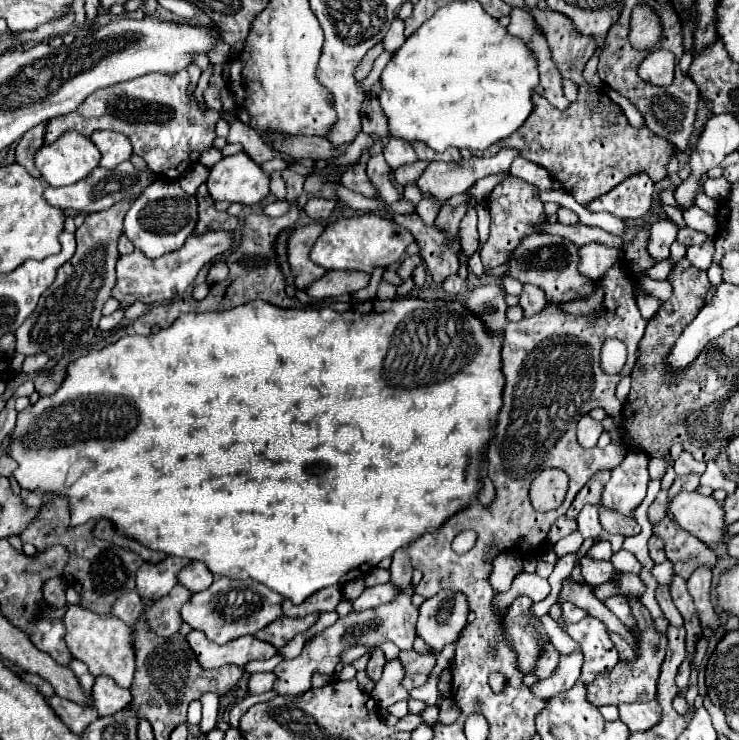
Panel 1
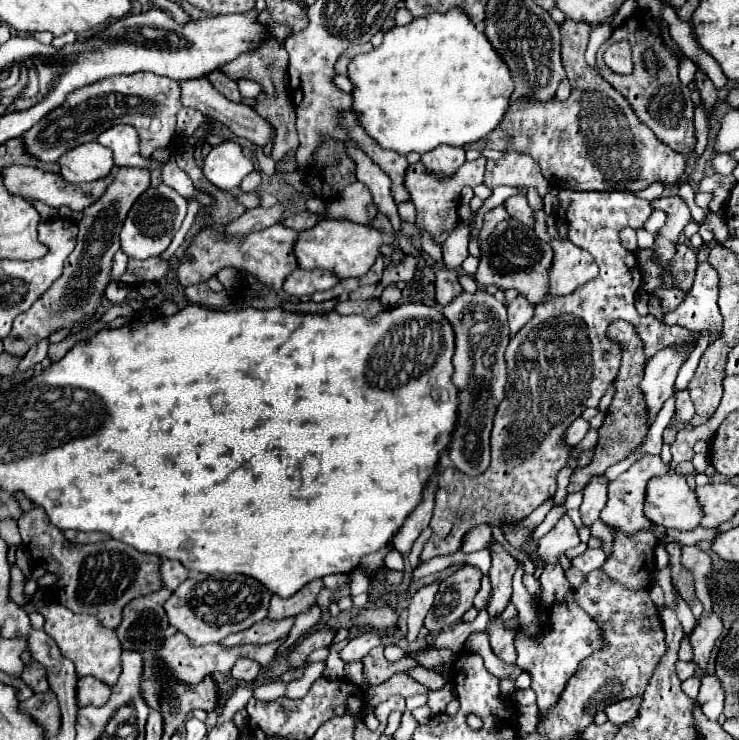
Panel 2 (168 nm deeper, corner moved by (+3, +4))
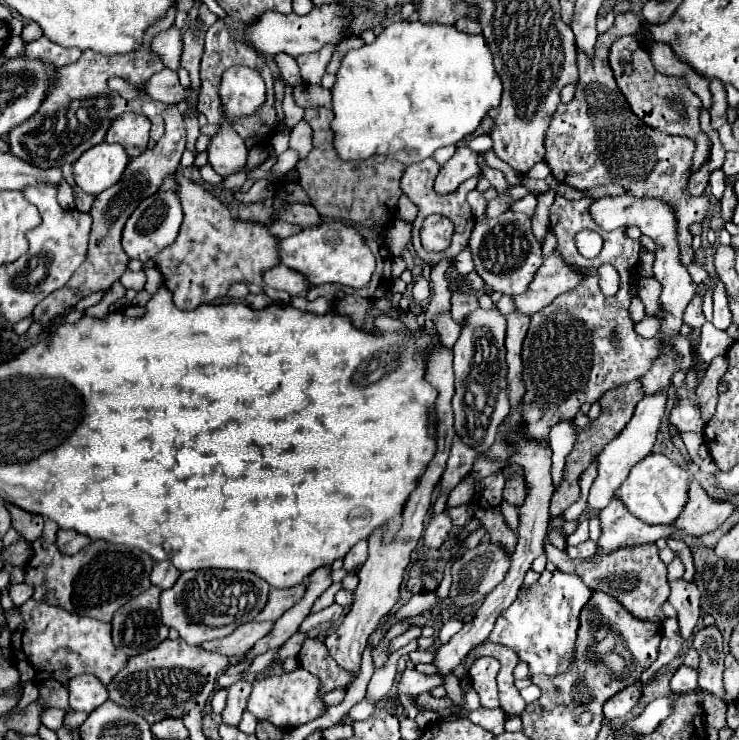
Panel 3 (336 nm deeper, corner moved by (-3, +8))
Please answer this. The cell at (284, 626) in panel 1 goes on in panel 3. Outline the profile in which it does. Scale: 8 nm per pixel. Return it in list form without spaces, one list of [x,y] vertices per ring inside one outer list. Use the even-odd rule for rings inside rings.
[[[270,621],[258,623],[244,623],[240,627],[236,627],[236,631],[232,631],[232,635],[222,637],[222,639],[214,639],[214,641],[206,641],[200,647],[206,651],[214,651],[214,653],[222,653],[222,655],[236,655],[240,657],[244,651],[248,651],[258,639],[262,639],[264,635],[268,635],[272,629]]]

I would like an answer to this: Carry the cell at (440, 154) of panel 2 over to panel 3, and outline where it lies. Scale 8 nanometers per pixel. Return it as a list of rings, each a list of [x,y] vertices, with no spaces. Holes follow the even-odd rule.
[[[458,147],[456,153],[442,165],[434,189],[440,191],[440,195],[450,195],[452,191],[456,191],[456,187],[460,187],[462,181],[478,177],[480,167],[476,165],[476,157],[478,155],[472,149]]]

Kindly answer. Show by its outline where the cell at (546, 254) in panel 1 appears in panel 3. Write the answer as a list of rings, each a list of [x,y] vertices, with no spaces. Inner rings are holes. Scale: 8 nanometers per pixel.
[[[508,211],[494,219],[490,219],[490,217],[478,219],[472,229],[468,247],[472,251],[476,273],[486,281],[486,285],[490,289],[494,289],[502,295],[524,293],[526,287],[530,285],[534,273],[542,265],[542,245],[532,235],[530,217],[524,213]]]

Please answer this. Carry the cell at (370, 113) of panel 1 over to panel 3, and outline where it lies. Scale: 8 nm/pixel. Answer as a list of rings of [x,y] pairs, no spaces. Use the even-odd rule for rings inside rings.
[[[178,171],[172,173],[178,183],[180,203],[184,207],[184,223],[176,241],[152,257],[154,265],[164,275],[164,285],[174,295],[174,305],[178,309],[196,309],[198,305],[212,303],[228,295],[232,283],[256,283],[264,287],[266,295],[278,303],[288,305],[290,295],[278,293],[264,285],[262,273],[276,267],[278,241],[270,235],[268,225],[240,221],[228,213],[228,209],[202,185],[182,177]]]

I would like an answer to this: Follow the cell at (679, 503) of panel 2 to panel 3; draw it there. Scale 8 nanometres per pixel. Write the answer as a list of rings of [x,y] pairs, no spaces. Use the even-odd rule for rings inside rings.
[[[650,453],[648,457],[644,457],[640,463],[636,463],[632,467],[628,479],[614,493],[614,497],[620,497],[624,507],[632,515],[642,519],[644,523],[668,525],[668,523],[672,523],[680,515],[680,511],[686,505],[688,483],[690,483],[690,477],[688,477],[688,471],[684,467],[680,467],[674,461],[670,461],[662,453]]]

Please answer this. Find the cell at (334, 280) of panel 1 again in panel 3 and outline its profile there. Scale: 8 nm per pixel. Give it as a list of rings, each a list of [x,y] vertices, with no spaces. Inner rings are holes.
[[[276,265],[264,273],[264,283],[276,291],[286,291],[290,295],[304,295],[308,291],[308,281],[298,271],[284,265]]]

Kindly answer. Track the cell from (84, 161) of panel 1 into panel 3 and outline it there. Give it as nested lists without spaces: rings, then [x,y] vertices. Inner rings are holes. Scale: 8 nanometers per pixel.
[[[102,141],[98,147],[88,149],[74,163],[74,179],[82,191],[98,195],[120,181],[128,161],[130,157],[120,145]]]

